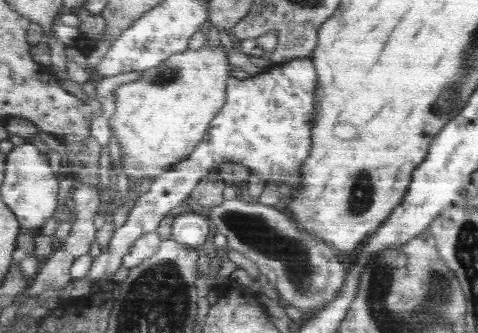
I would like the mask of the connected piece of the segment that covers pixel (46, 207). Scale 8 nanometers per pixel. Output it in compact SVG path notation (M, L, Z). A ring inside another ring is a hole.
M25 142L15 147L9 154L6 184L4 184L4 200L12 206L12 211L19 216L20 222L27 232L38 234L44 224L54 219L54 213L60 206L60 179L54 175L50 158L42 153L34 144Z

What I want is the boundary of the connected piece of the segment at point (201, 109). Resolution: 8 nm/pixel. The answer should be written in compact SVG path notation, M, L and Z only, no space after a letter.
M220 45L219 48L205 46L200 50L180 52L159 67L142 71L138 80L118 88L117 108L110 125L121 146L123 170L131 184L137 185L146 177L156 180L178 163L190 158L196 147L204 141L212 121L228 102L228 80L231 80L234 69L228 57L230 50Z

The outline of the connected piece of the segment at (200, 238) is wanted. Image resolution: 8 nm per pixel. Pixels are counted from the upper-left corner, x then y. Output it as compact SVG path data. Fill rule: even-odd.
M182 213L174 218L171 238L186 247L201 248L212 229L212 222L206 215Z

